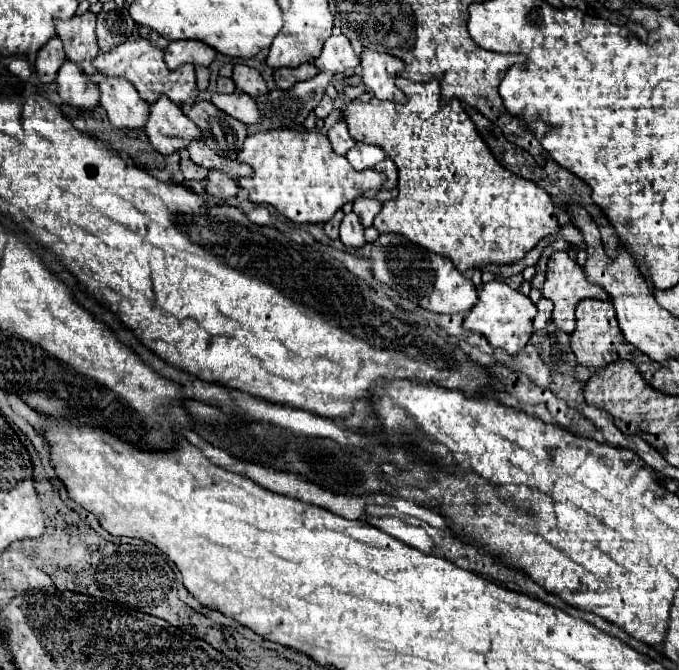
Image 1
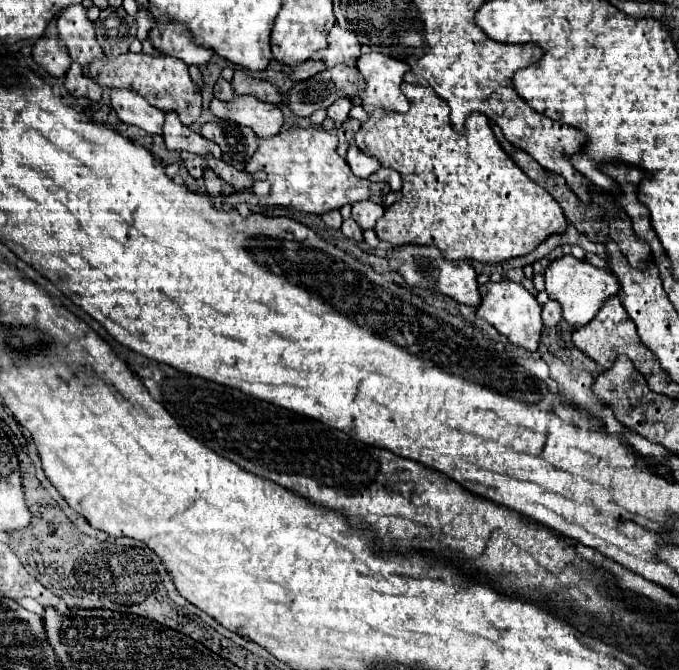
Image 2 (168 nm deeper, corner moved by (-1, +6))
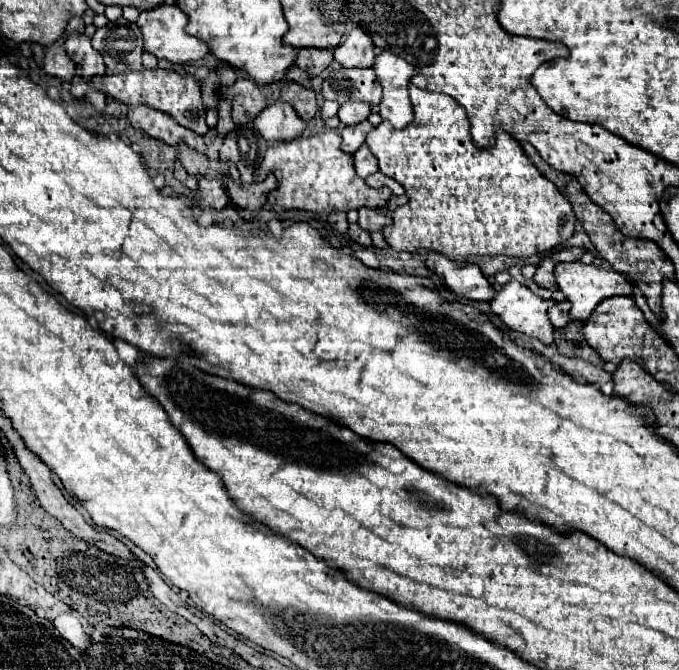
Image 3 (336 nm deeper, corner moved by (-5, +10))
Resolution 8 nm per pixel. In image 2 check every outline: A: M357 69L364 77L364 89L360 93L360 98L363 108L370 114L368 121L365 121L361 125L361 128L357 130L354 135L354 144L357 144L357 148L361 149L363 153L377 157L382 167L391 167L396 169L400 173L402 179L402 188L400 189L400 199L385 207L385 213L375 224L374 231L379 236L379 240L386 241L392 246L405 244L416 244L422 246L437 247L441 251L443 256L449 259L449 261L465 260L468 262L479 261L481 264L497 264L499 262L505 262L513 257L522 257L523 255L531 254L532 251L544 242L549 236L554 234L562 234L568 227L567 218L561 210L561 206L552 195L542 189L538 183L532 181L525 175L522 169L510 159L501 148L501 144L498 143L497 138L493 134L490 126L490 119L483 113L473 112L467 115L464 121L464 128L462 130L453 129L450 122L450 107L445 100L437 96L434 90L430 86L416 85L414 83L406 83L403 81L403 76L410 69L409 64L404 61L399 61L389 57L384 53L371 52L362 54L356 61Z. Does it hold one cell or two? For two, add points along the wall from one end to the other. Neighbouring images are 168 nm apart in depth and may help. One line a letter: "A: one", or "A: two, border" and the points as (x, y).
A: two, border (403, 81), (400, 89), (408, 101), (408, 109), (400, 112), (378, 107), (370, 114)

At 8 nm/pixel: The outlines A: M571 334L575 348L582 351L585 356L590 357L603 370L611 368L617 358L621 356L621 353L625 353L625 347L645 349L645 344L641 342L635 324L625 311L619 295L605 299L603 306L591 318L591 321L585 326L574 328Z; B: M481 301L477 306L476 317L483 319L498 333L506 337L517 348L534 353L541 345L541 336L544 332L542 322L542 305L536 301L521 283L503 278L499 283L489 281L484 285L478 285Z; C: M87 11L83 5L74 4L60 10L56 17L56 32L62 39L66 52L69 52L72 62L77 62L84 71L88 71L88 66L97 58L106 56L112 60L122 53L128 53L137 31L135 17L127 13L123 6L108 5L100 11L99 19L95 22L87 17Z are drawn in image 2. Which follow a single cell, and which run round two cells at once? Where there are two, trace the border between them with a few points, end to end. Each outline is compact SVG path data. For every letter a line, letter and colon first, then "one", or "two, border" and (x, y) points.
A: one
B: one
C: two, border (94, 22), (96, 41), (104, 55)

